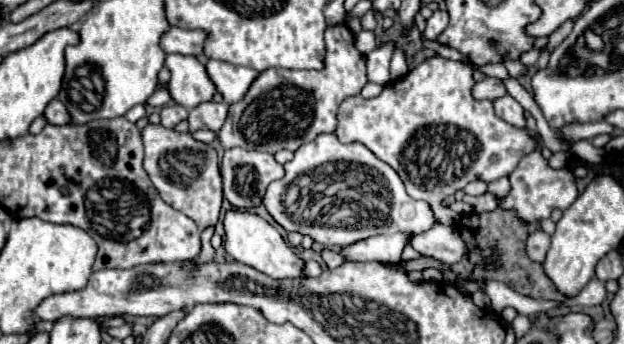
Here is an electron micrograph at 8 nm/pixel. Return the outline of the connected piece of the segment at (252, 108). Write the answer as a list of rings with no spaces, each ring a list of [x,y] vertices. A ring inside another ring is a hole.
[[[346,24],[328,26],[326,58],[320,70],[284,70],[268,68],[260,72],[242,102],[230,106],[228,120],[220,128],[218,138],[222,148],[248,148],[276,154],[282,148],[298,150],[302,144],[312,142],[318,134],[336,130],[336,110],[348,96],[360,94],[366,86],[366,60],[354,44],[354,32]]]

